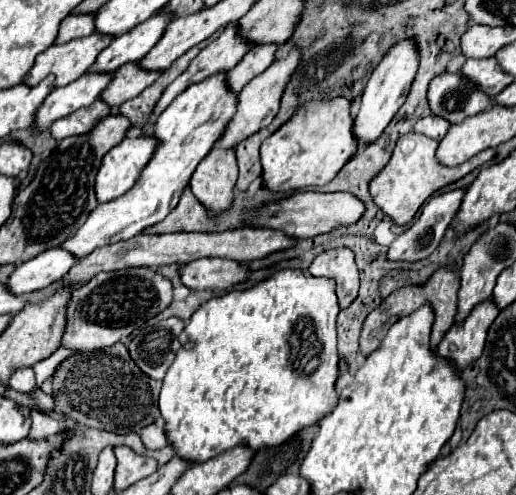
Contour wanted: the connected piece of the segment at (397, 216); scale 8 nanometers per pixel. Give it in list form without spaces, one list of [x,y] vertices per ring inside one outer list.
[[[418,133],[402,135],[398,139],[398,145],[396,145],[396,149],[392,153],[390,163],[372,179],[372,183],[370,183],[372,199],[394,223],[408,225],[414,219],[416,211],[422,207],[422,203],[432,193],[436,193],[438,189],[442,189],[442,187],[446,187],[450,183],[456,183],[458,179],[462,179],[464,175],[468,175],[476,167],[488,163],[496,155],[496,149],[486,149],[486,151],[474,155],[472,159],[468,159],[462,165],[446,167],[446,165],[440,165],[436,161],[436,149],[438,149],[438,141],[434,141],[434,139],[426,137],[426,135],[418,135]]]

